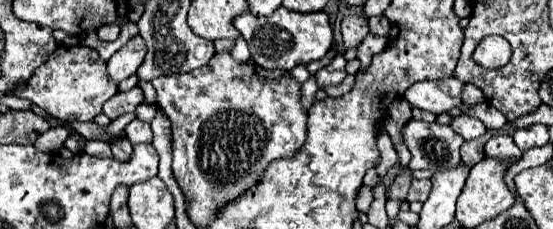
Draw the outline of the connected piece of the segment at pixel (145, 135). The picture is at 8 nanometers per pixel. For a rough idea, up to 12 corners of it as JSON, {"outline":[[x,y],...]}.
{"outline":[[133,119],[125,127],[127,139],[135,143],[151,143],[151,125]]}

